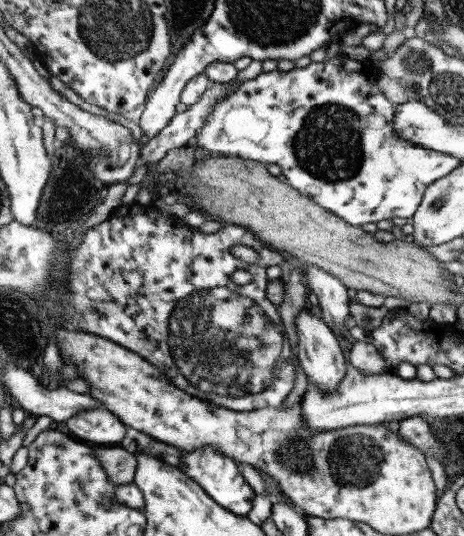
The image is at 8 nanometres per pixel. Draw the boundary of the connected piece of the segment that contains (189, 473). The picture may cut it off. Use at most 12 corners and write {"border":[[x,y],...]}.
{"border":[[212,446],[182,451],[177,466],[218,506],[246,517],[254,493]]}

